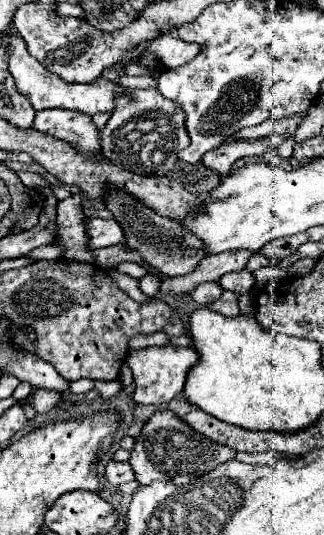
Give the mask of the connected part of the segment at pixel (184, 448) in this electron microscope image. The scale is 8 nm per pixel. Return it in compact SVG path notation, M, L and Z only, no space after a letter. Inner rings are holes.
M159 409L149 421L145 421L141 433L135 437L135 447L131 451L129 463L135 473L135 479L143 485L149 485L153 481L175 481L175 485L181 485L191 481L193 477L201 477L203 473L213 471L225 461L235 459L235 455L235 449L207 439L205 435L183 423L181 417L177 417L175 413Z

